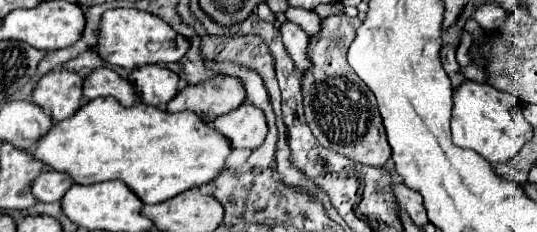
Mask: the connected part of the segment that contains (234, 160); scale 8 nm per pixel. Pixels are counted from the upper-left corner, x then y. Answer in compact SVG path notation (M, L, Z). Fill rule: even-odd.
M234 149L233 152L227 158L228 169L239 168L252 154L253 150L250 149Z

